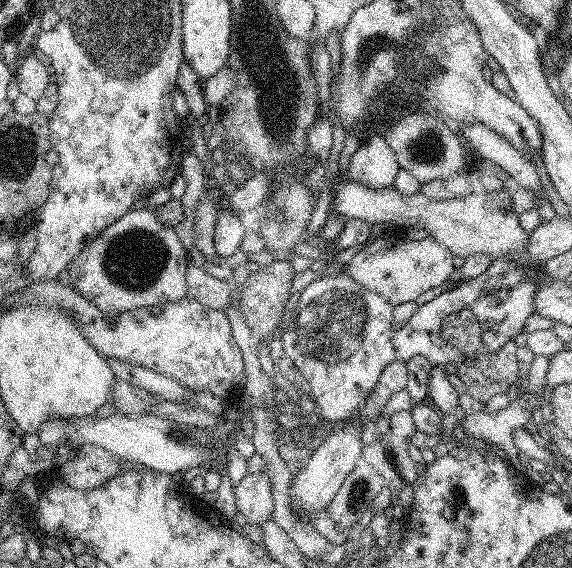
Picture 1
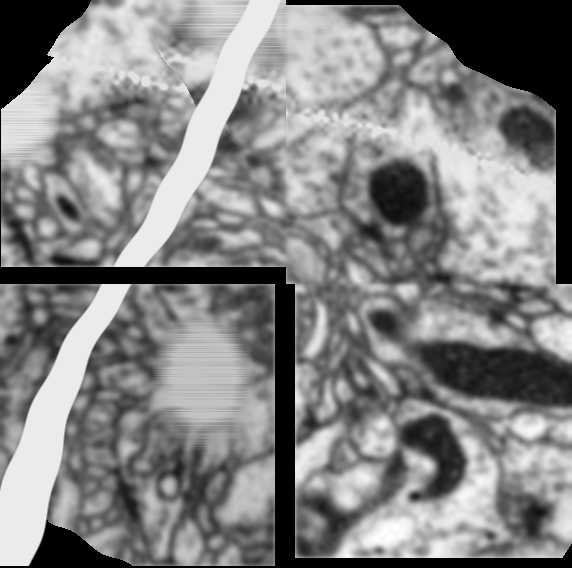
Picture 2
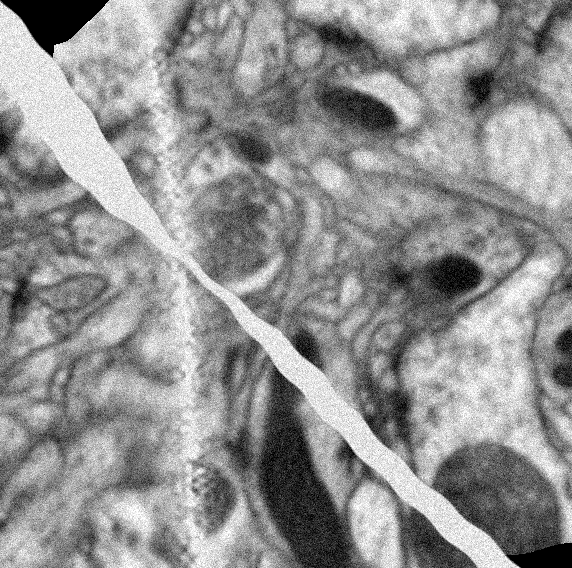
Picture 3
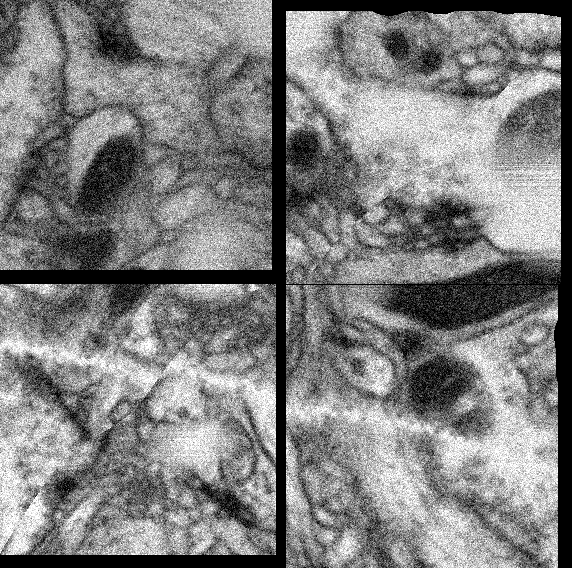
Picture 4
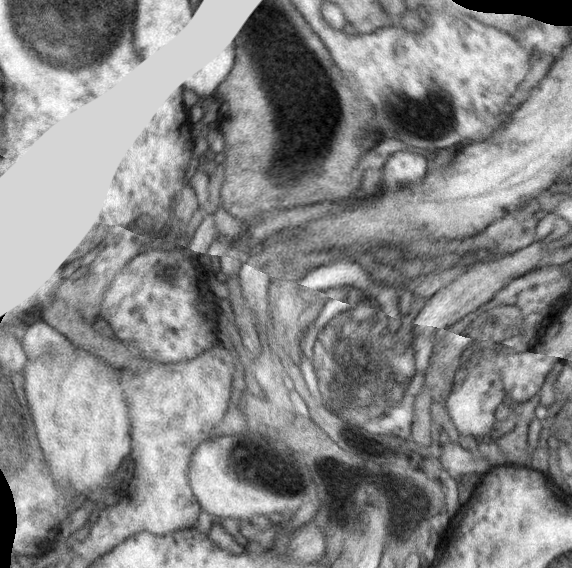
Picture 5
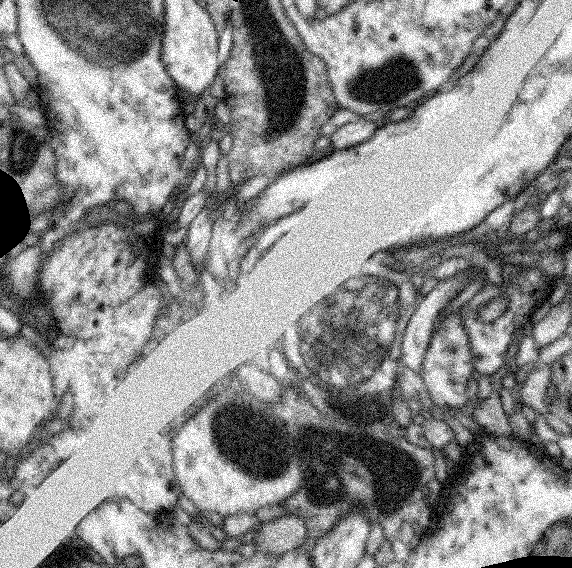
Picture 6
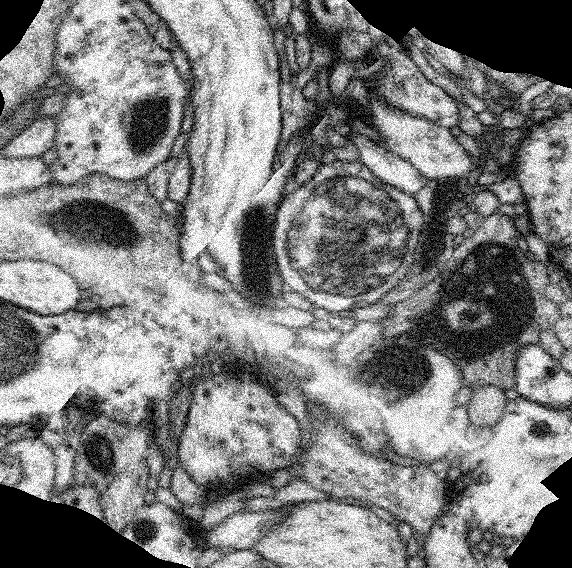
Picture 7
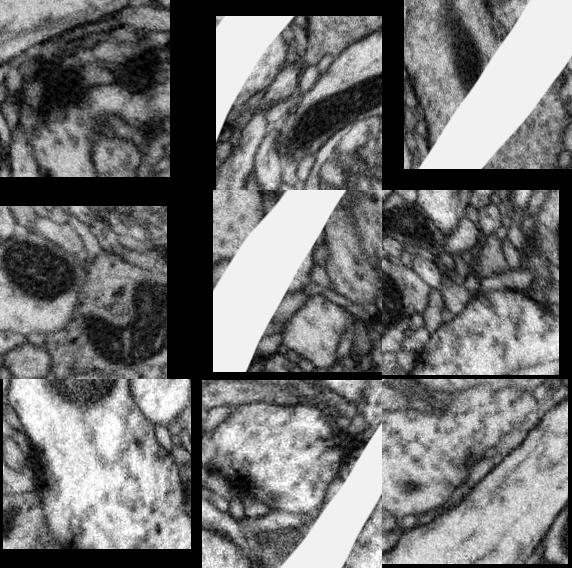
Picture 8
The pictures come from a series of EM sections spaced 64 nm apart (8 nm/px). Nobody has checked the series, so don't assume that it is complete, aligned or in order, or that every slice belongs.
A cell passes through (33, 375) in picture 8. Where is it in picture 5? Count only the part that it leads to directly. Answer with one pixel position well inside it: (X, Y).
(309, 545)

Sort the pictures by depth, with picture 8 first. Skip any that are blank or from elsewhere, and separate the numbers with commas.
8, 7, 6, 5, 4, 3, 2, 1

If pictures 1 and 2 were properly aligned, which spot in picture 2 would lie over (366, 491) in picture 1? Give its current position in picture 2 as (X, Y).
(66, 220)

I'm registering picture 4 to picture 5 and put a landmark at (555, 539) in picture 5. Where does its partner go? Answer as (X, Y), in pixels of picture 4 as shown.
(5, 498)

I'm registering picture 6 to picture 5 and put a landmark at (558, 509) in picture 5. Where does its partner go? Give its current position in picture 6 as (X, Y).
(548, 478)

